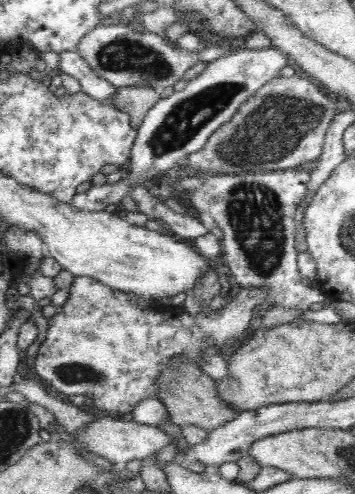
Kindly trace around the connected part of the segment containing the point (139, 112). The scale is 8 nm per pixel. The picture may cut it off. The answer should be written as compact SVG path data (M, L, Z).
M134 84L134 86L120 86L116 92L106 100L121 111L131 116L132 128L138 130L146 113L161 99L160 93L149 84Z

